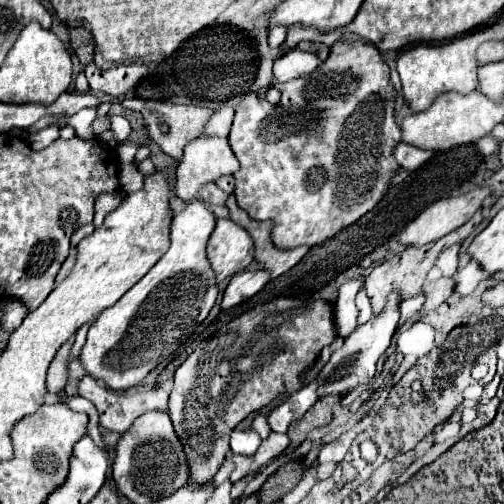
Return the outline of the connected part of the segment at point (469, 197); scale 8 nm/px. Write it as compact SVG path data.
M479 188L431 204L425 212L421 212L421 216L417 216L399 232L399 242L405 246L423 246L427 242L443 238L467 222L481 208L487 194L489 190Z

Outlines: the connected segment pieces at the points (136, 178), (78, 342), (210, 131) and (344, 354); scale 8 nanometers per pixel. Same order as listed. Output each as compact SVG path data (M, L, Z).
M121 164L119 166L119 182L121 182L123 192L131 194L131 192L139 190L143 186L143 180L145 180L145 176L137 170L135 164Z
M88 322L87 324L83 324L83 326L77 330L77 338L75 338L75 344L73 344L73 348L71 348L71 354L69 354L69 360L67 360L67 362L79 358L83 346L85 346L85 334L87 334L87 330L89 330L92 323L93 322Z
M225 106L221 110L217 110L207 128L205 128L205 136L227 136L229 130L231 130L231 124L233 124L233 116L235 116L235 108L233 106Z
M393 290L383 312L375 314L369 322L361 324L359 328L355 328L355 332L345 338L345 344L341 346L341 350L335 350L331 354L331 360L323 366L323 370L319 372L319 396L327 396L327 394L347 394L351 392L355 386L359 384L369 384L375 376L375 364L379 360L381 354L385 354L385 350L389 348L391 336L397 330L399 324L399 290Z

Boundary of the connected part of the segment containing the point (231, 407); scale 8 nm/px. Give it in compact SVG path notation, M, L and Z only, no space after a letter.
M275 298L221 326L209 340L201 342L193 350L193 354L177 368L175 386L169 396L169 416L173 420L175 434L187 452L187 462L191 464L187 480L189 486L203 486L213 480L229 452L231 430L247 418L247 414L269 406L281 394L297 392L303 386L299 378L301 372L315 362L321 348L331 344L333 338L335 322L327 300L301 302L293 298Z

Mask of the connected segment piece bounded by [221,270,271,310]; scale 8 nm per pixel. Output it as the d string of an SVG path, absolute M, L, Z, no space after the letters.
M245 270L245 272L235 274L225 288L221 308L227 310L227 308L233 308L233 306L253 298L257 292L261 292L265 288L265 284L269 280L271 280L271 276L267 270Z

